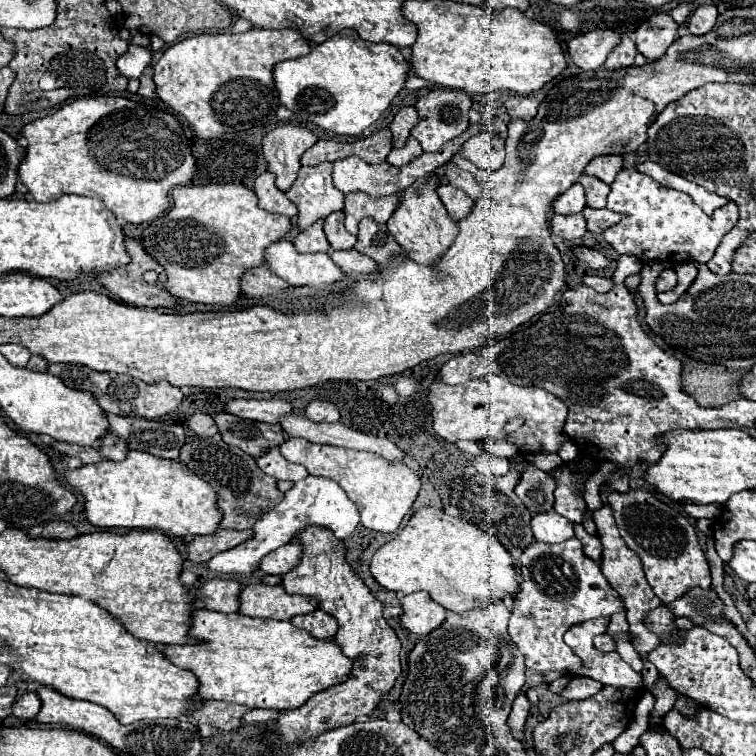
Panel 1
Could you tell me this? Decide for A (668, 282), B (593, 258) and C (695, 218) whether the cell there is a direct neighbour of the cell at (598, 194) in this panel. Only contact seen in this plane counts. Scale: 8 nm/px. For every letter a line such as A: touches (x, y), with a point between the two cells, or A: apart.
A: apart
B: apart
C: touches (607, 196)

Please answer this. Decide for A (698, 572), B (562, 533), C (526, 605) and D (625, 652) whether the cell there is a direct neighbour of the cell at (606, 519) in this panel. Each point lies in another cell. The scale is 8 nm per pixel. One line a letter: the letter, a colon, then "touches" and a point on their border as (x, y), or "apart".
A: touches (634, 551)
B: apart
C: touches (612, 587)
D: touches (637, 651)

